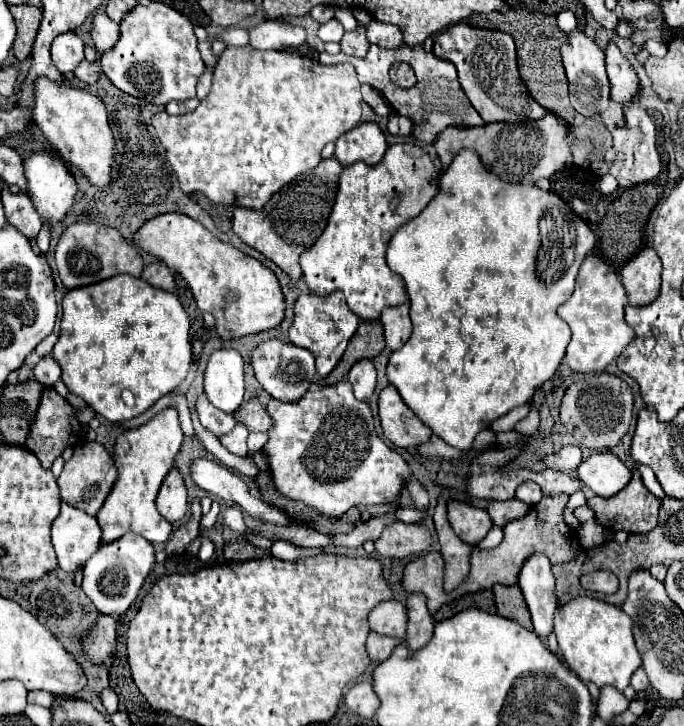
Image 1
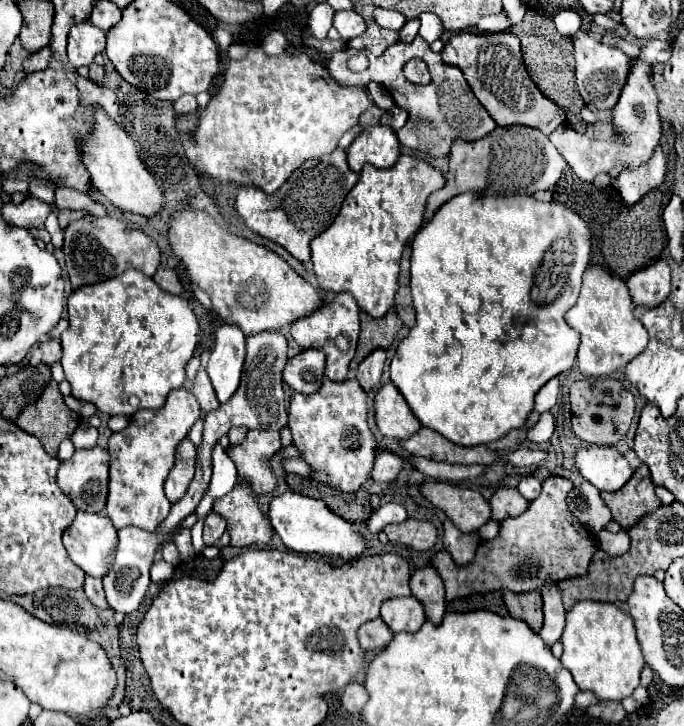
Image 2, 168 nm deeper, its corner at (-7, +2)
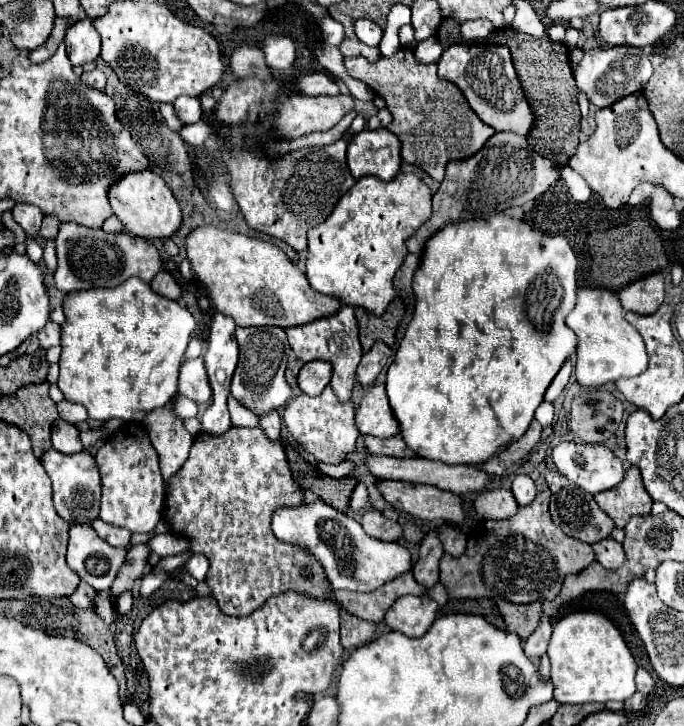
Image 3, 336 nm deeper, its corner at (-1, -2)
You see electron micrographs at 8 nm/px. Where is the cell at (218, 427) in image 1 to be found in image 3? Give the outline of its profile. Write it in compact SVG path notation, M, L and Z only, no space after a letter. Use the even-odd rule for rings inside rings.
M202 357L184 359L184 363L180 365L178 393L194 399L196 403L206 403L212 399L212 387Z

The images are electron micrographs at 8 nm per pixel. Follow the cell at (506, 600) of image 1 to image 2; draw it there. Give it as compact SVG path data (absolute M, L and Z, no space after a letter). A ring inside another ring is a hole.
M504 589L502 597L504 597L504 603L512 617L526 621L532 631L540 631L544 615L542 615L542 597L538 591L512 593L512 591Z

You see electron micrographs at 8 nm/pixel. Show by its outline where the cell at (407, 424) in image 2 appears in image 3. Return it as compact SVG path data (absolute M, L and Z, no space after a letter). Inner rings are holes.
M370 385L366 389L354 419L362 435L394 437L398 433L398 423L394 421L392 409L388 405L384 385Z

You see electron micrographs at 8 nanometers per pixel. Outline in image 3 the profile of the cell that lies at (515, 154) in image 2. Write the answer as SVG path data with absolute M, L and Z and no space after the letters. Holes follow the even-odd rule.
M494 133L490 137L490 149L482 147L476 155L462 159L462 161L450 161L446 167L446 177L440 185L440 189L432 197L432 217L414 233L414 237L408 239L408 257L404 259L402 267L398 269L394 277L394 287L400 293L400 297L414 297L412 291L412 277L420 265L422 251L426 241L438 233L448 223L458 223L466 219L484 219L488 215L500 213L508 207L524 205L558 181L560 169L556 169L548 159L538 155L524 137L516 133Z

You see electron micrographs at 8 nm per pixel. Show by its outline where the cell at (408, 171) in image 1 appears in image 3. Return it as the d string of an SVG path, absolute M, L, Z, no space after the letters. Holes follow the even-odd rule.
M398 173L392 181L382 181L378 177L360 177L356 185L336 203L330 217L312 227L308 231L308 259L306 259L306 277L314 291L322 295L330 295L340 299L344 305L364 307L374 315L382 315L388 303L394 299L396 291L392 279L402 265L404 257L408 255L406 239L418 231L422 223L426 223L432 215L430 207L432 191L428 185L412 175L412 173Z

